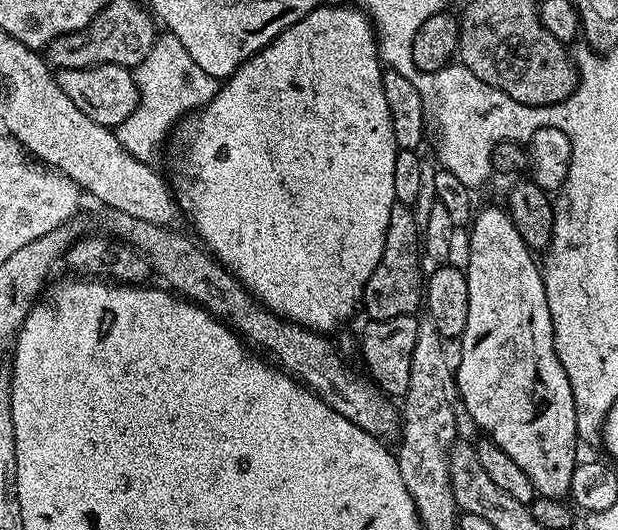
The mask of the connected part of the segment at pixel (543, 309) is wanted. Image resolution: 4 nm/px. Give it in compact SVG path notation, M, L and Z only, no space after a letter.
M489 206L486 210L478 209L475 217L471 222L471 229L468 231L469 234L469 263L464 263L463 269L467 276L467 328L461 334L459 339L459 345L461 345L461 359L455 362L455 379L456 379L456 393L459 395L460 405L465 405L465 410L469 413L469 418L482 430L482 435L488 436L491 441L496 444L499 448L503 448L503 452L507 452L507 456L511 456L515 460L515 464L519 464L519 468L523 468L523 472L527 472L527 476L531 480L534 491L542 498L559 498L564 499L569 494L571 488L572 473L575 472L579 463L579 456L577 456L577 446L579 447L579 439L577 437L577 413L575 412L575 400L571 396L571 384L567 380L567 372L563 372L563 364L559 364L559 356L555 352L555 344L553 343L553 321L551 320L551 312L549 311L549 305L547 304L547 292L545 291L545 280L543 277L542 267L535 259L534 251L530 250L529 245L523 240L523 236L519 236L519 228L515 228L515 224L511 220L508 209L502 208L501 210L497 206Z

